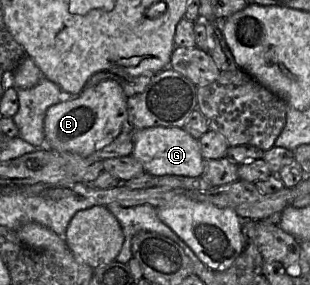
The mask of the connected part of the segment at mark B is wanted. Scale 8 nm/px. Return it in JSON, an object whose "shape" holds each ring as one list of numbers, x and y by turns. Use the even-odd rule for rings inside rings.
{"shape":[[109,79,84,88,75,98,50,106,44,120,45,142,49,149,88,157,110,144,128,122,127,97,120,83]]}

